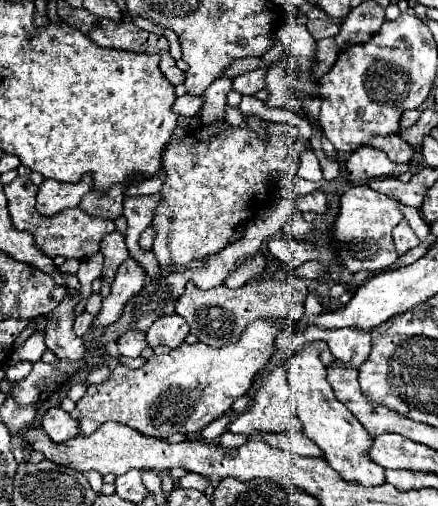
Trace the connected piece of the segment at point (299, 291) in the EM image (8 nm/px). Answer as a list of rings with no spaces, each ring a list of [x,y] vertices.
[[[294,274],[286,278],[284,282],[258,280],[258,282],[248,282],[246,286],[236,288],[236,290],[226,288],[226,286],[200,290],[188,284],[186,292],[176,302],[176,314],[180,314],[190,324],[190,332],[198,336],[202,344],[220,348],[226,344],[234,344],[238,336],[242,336],[242,332],[246,330],[246,324],[258,318],[282,322],[284,326],[294,326],[294,322],[298,322],[304,314],[306,296],[308,296],[308,288],[304,280]]]

